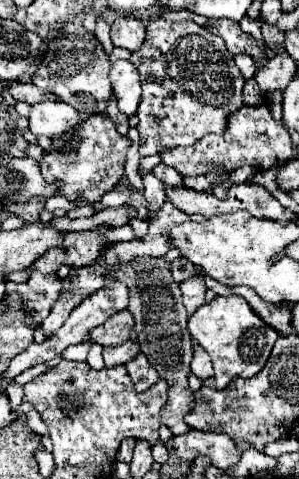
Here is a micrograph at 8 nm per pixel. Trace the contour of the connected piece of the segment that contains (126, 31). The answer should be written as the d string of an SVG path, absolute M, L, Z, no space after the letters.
M121 16L111 24L111 40L115 46L135 52L141 48L145 38L145 26L141 20L133 16Z

